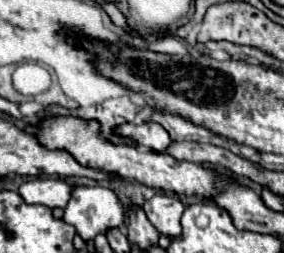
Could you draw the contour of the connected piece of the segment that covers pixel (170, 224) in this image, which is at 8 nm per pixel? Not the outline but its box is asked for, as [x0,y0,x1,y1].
[143,195,185,237]

